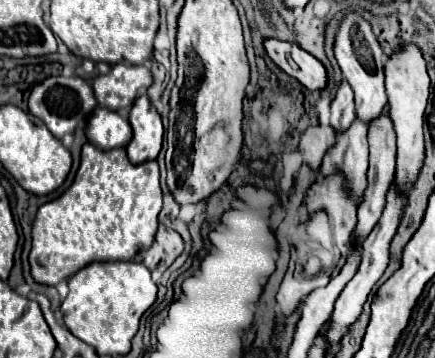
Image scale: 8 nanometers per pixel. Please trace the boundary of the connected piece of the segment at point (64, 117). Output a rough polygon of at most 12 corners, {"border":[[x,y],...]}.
{"border":[[51,76],[29,96],[29,112],[53,136],[85,124],[97,100],[79,76]]}

